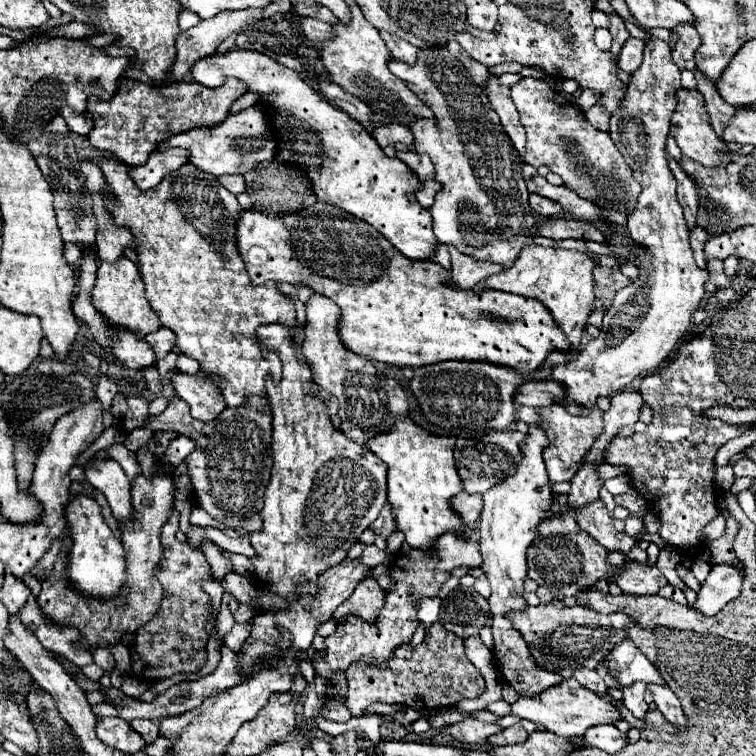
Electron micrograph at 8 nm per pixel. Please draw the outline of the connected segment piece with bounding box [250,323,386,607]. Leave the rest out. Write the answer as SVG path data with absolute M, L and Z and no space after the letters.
M270 323L260 325L256 329L258 343L262 345L262 353L274 351L282 361L282 379L274 383L272 377L266 379L266 393L270 397L272 409L272 479L266 487L266 499L262 507L262 529L258 535L250 537L250 543L256 555L250 559L254 565L254 577L258 585L266 591L280 595L288 601L286 607L294 605L300 597L298 595L316 595L318 593L318 577L328 571L330 567L342 563L354 543L360 541L364 529L368 529L382 505L386 503L386 465L370 453L366 447L350 441L344 437L342 431L336 431L330 423L326 403L322 397L312 391L312 371L296 353L294 335L298 323L288 327L284 323Z

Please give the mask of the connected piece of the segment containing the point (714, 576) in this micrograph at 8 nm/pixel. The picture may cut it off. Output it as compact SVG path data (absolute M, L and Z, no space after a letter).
M714 565L706 581L700 583L696 593L694 609L706 617L716 615L728 601L736 599L742 589L744 571L734 569L732 565Z

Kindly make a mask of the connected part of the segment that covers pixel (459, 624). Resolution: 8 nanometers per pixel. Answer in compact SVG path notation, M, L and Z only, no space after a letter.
M456 587L442 599L440 623L454 635L466 639L470 635L478 635L490 615L488 601L476 589Z

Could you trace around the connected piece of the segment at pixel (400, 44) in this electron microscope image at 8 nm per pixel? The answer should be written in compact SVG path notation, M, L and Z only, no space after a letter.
M380 31L380 37L382 37L382 39L384 39L384 43L388 45L388 49L390 49L392 57L402 59L402 61L406 61L406 63L414 63L414 59L416 59L416 51L418 51L414 45L410 45L410 43L402 41L402 39L400 39L400 37L396 37L396 35L384 33L384 31Z

